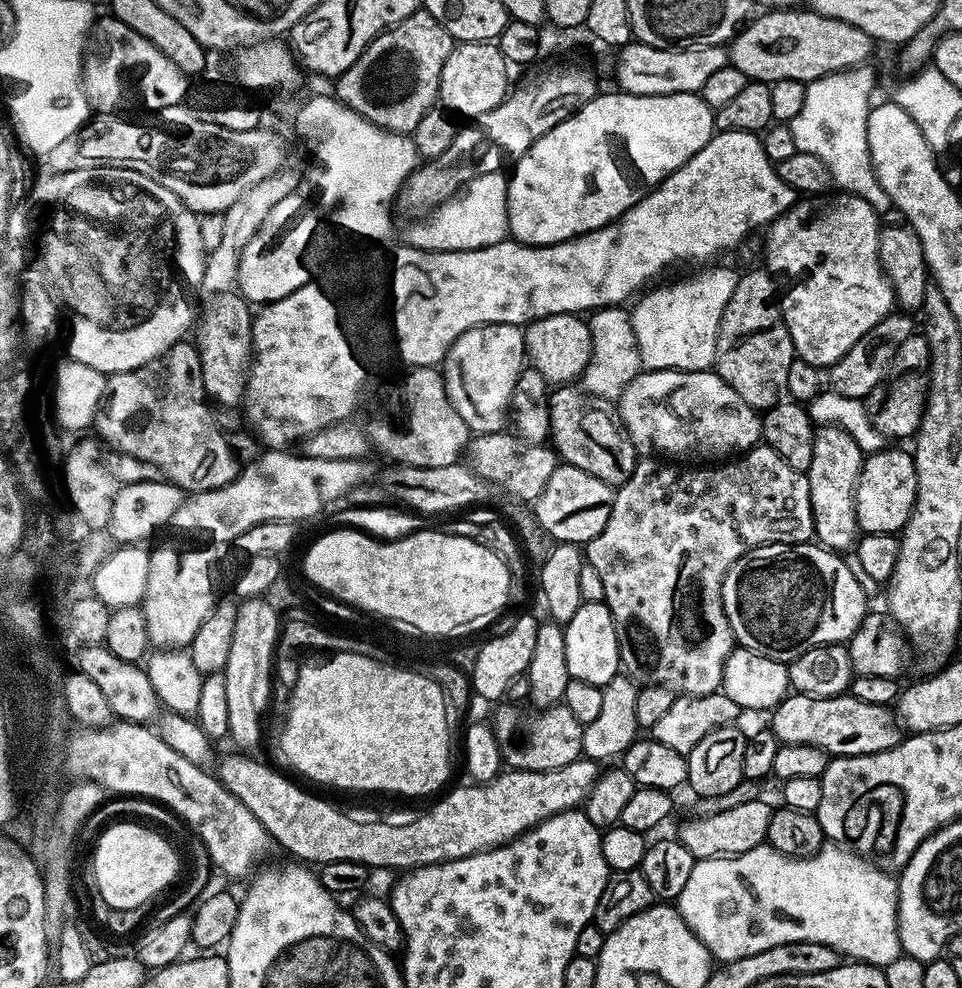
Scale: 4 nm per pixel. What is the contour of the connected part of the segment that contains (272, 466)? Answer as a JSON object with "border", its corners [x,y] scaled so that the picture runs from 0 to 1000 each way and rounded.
{"border":[[[274,455],[263,470],[255,469],[251,473],[249,481],[242,484],[235,492],[227,496],[201,498],[192,501],[191,506],[181,516],[177,525],[178,532],[187,538],[196,538],[200,543],[209,543],[220,551],[240,552],[247,545],[247,540],[256,540],[260,532],[268,532],[286,526],[302,526],[313,528],[328,522],[340,510],[352,507],[359,500],[373,490],[381,490],[392,481],[392,471],[386,470],[386,465],[344,466],[343,464],[322,464],[309,460],[304,455]]]}

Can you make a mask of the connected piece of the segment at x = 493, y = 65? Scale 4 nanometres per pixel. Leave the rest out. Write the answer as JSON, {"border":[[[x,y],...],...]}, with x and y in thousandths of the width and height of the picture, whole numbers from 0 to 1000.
{"border":[[[475,44],[470,50],[468,59],[464,59],[464,67],[459,67],[456,104],[475,118],[494,119],[505,115],[518,108],[528,96],[530,92],[528,71],[530,71],[530,64],[520,54],[515,44]]]}

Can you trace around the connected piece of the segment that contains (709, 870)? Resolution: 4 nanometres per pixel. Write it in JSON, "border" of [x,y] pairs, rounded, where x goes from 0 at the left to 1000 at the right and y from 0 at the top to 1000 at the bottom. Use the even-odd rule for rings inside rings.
{"border":[[[795,852],[766,866],[725,870],[701,918],[748,974],[775,970],[775,966],[789,966],[817,953],[854,953],[883,973],[918,978],[938,966],[931,936],[932,906],[933,891],[926,882],[902,873],[876,856],[858,856],[846,866],[818,866]]]}

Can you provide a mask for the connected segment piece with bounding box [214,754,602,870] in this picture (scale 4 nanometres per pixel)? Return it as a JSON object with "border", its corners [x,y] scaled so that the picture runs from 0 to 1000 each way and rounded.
{"border":[[[245,764],[249,765],[231,766],[229,774],[222,778],[223,784],[233,795],[234,800],[243,808],[249,809],[252,816],[256,816],[256,820],[260,820],[260,824],[264,824],[264,828],[272,832],[272,836],[283,848],[284,855],[291,857],[292,854],[304,865],[300,867],[319,872],[321,876],[325,874],[324,877],[339,872],[372,872],[384,880],[427,881],[444,874],[458,874],[465,870],[484,868],[494,862],[503,862],[507,858],[526,854],[535,846],[541,846],[555,835],[563,833],[564,830],[578,828],[581,822],[590,822],[594,818],[602,819],[607,813],[607,807],[615,799],[615,793],[626,780],[621,770],[610,767],[562,781],[552,781],[547,778],[524,779],[507,793],[491,791],[486,794],[488,798],[474,798],[471,802],[463,801],[450,818],[435,823],[429,830],[402,830],[391,822],[374,822],[371,826],[366,822],[357,822],[356,819],[348,818],[343,811],[336,810],[335,807],[327,806],[316,798],[311,798],[307,794],[309,793],[307,788],[298,789],[293,782],[254,766],[257,764]]]}

